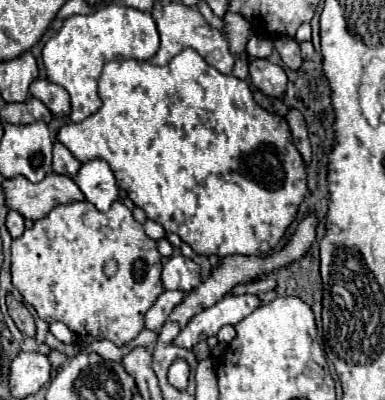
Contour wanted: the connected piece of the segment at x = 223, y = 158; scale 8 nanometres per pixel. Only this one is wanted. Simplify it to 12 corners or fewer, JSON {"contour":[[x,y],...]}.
{"contour":[[196,50],[106,62],[52,170],[104,158],[196,254],[266,254],[286,120]]}

